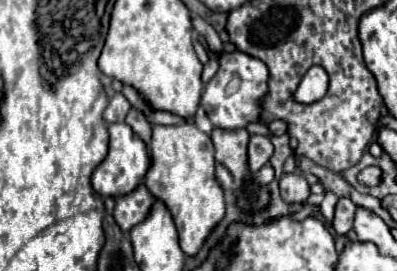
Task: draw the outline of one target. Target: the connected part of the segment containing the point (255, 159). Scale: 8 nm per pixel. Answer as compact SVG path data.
M250 135L250 143L248 143L248 169L250 169L250 173L256 173L260 167L264 167L268 163L268 159L272 157L272 153L274 153L274 147L268 137Z

